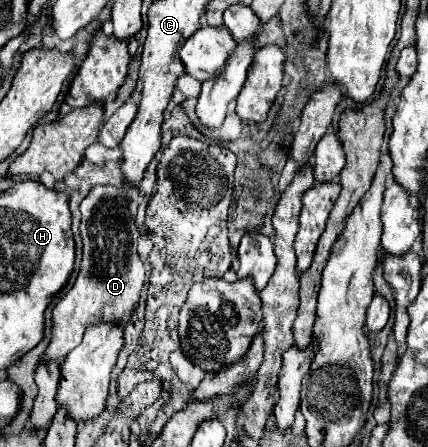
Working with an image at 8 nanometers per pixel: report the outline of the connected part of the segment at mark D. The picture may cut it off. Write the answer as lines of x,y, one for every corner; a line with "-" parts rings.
93,186
85,200
79,206
83,220
81,220
81,238
83,238
83,260
81,260
81,270
71,286
71,290
55,304
53,308
53,326
51,326
51,344
45,350
47,360
61,360
71,352
77,344
81,344
83,330
91,324
97,324
99,320
113,320
115,324
125,326
127,314
135,310
139,304
139,292
145,282
145,268
143,262
137,256
137,240
139,240
139,230
135,226
135,216
129,210
129,202
123,198
121,190
115,186

